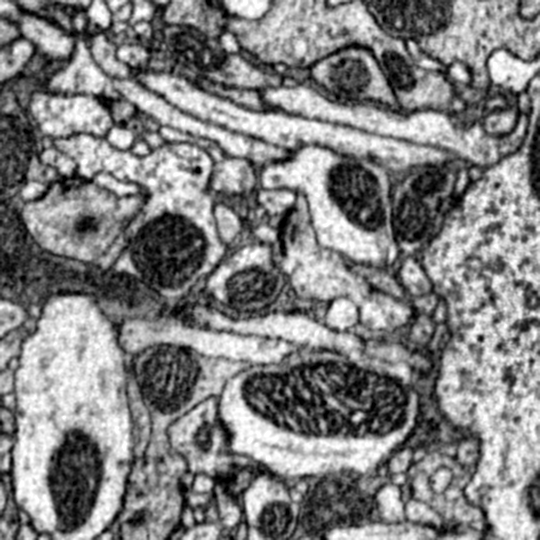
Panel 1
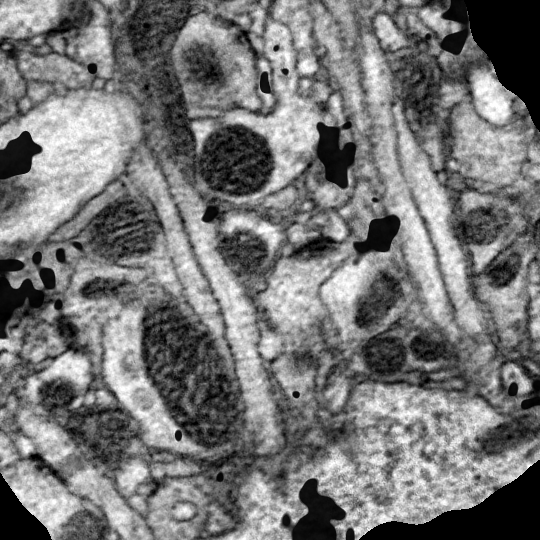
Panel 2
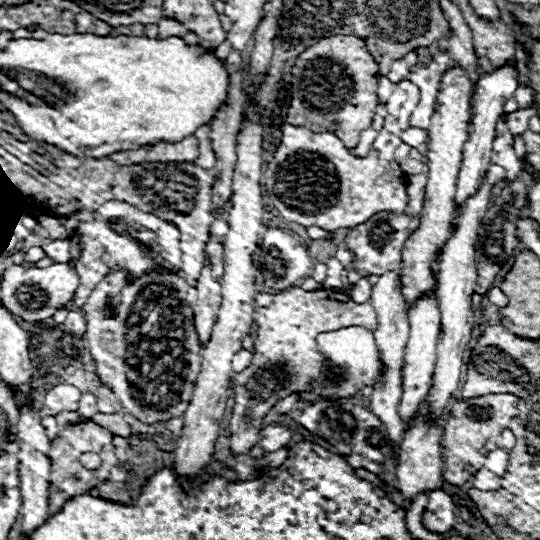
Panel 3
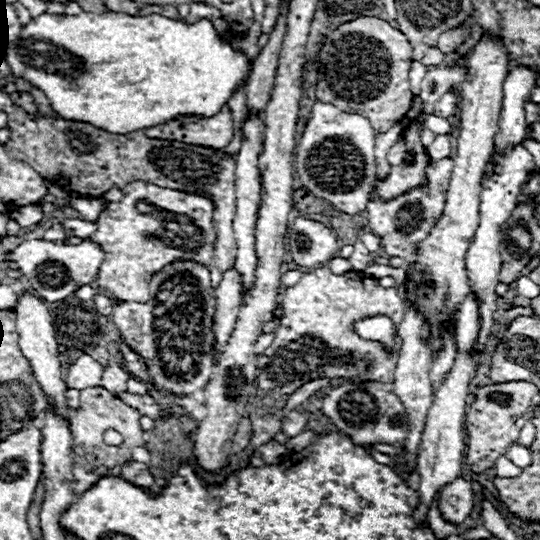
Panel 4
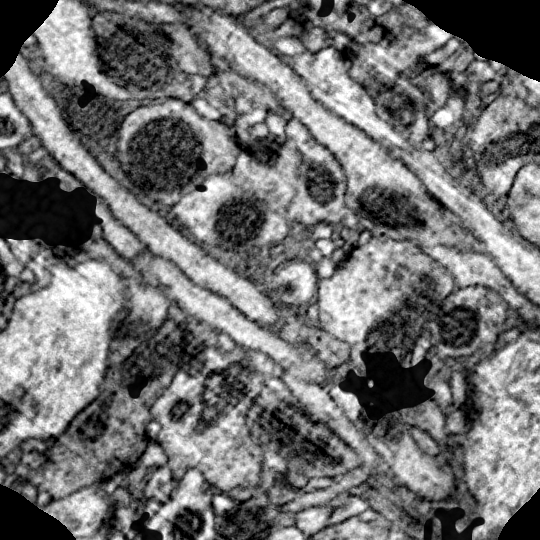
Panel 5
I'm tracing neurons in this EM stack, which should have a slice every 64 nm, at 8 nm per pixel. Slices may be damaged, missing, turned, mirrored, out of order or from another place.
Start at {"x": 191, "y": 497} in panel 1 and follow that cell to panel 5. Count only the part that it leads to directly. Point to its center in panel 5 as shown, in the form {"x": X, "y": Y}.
{"x": 160, "y": 488}

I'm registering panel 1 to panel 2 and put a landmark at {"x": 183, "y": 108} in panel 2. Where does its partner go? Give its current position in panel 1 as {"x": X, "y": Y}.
{"x": 97, "y": 268}

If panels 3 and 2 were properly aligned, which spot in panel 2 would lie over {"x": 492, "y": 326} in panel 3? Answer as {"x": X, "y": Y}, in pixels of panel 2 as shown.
{"x": 468, "y": 194}

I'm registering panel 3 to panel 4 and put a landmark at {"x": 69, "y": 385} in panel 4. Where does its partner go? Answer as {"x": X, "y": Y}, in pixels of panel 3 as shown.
{"x": 45, "y": 409}

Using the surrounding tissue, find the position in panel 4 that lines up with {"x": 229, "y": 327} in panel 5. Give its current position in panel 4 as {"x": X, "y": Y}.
{"x": 240, "y": 211}

